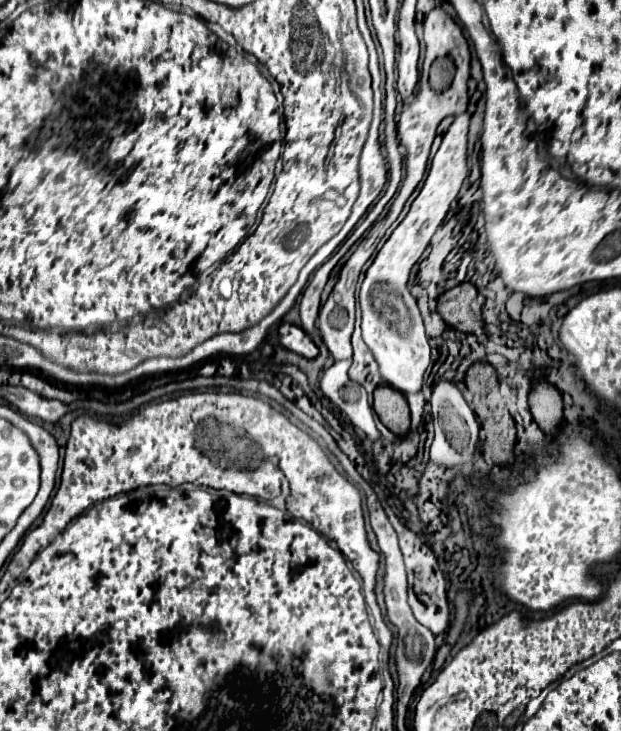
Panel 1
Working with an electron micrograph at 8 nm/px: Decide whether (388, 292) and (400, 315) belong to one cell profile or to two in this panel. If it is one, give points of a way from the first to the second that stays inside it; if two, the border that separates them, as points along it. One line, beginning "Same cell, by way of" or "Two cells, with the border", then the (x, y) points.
Same cell, by way of (398, 304)

